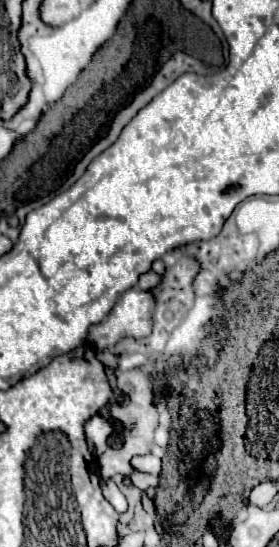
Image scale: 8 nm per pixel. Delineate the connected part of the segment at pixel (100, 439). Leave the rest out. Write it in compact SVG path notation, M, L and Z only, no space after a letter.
M93 416L93 420L89 420L85 424L85 432L87 432L87 446L89 452L93 452L95 456L101 456L107 450L107 438L113 432L113 422L105 420L101 416Z

